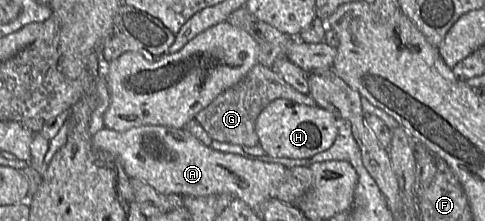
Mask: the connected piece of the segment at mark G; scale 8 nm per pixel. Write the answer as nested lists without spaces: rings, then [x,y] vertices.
[[[260,63],[254,65],[249,72],[234,86],[223,91],[208,106],[195,116],[212,140],[242,147],[255,146],[259,143],[255,131],[255,123],[262,110],[275,99],[287,99],[293,102],[316,106],[309,94],[302,94],[285,82],[276,72]]]

